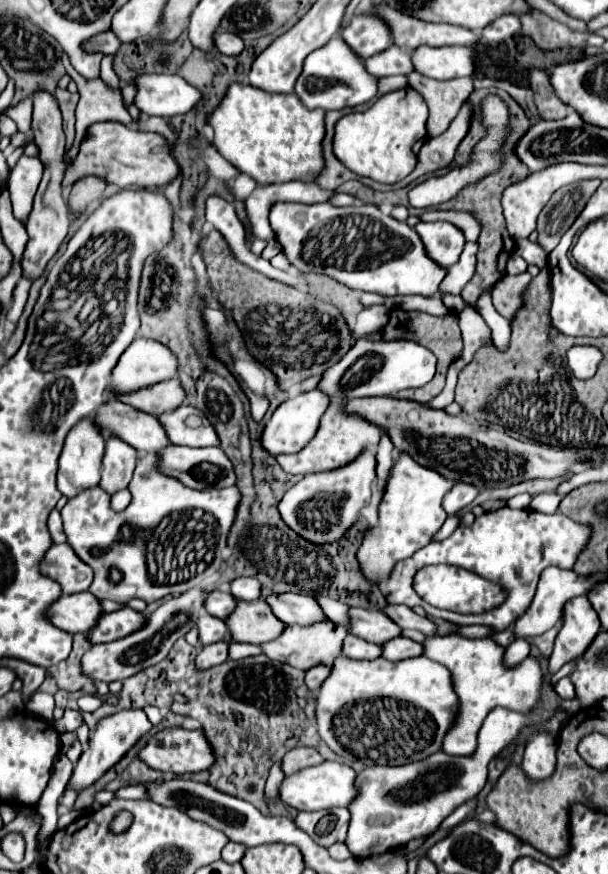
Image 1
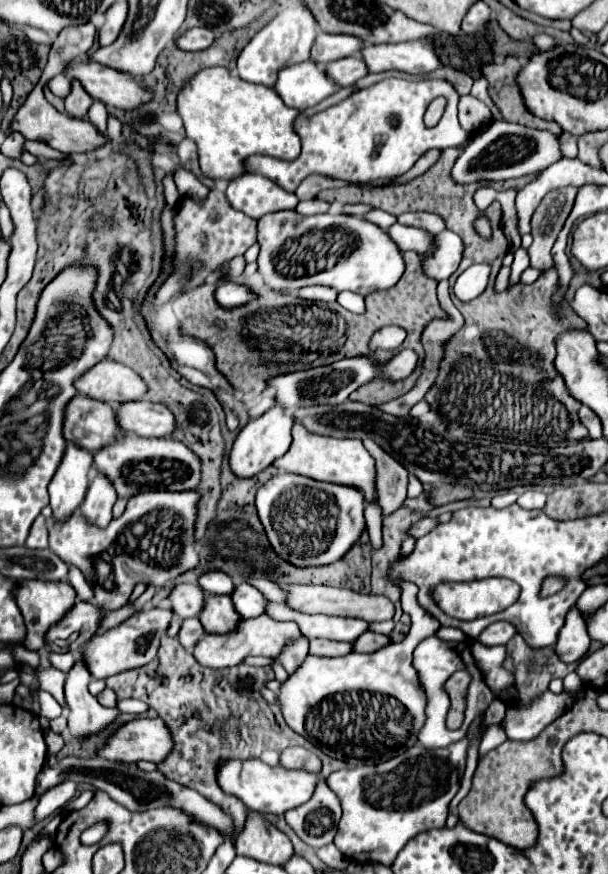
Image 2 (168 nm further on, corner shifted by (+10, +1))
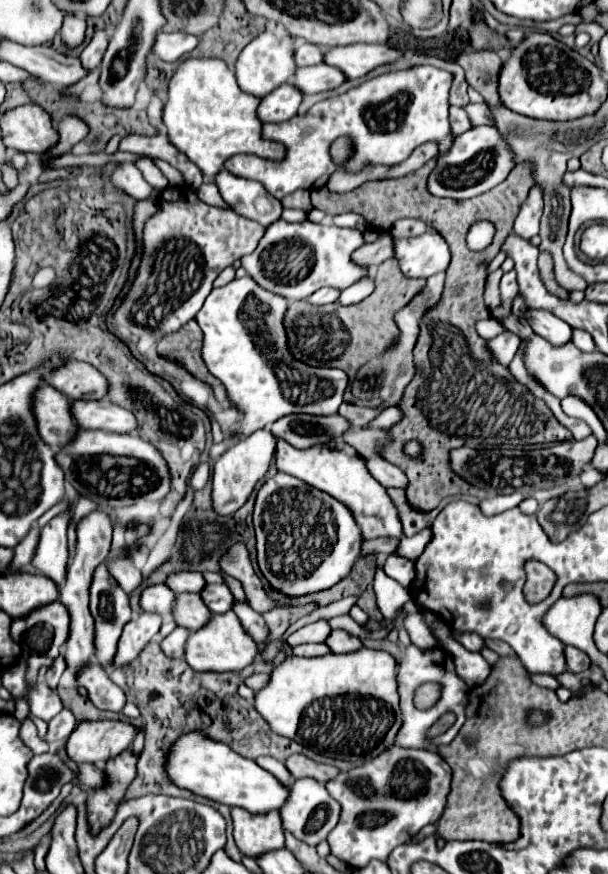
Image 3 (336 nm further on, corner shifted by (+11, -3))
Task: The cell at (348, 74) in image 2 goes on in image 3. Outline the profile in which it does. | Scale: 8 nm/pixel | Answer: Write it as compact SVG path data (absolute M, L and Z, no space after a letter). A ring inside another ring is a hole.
M316 64L308 68L298 68L294 82L296 88L300 88L304 94L316 94L342 86L346 82L346 74L340 68L328 64Z

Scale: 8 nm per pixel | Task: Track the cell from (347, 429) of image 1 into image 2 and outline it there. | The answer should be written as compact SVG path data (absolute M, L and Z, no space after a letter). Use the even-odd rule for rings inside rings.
M301 424L293 426L293 440L285 456L277 458L273 462L283 472L291 474L303 474L307 478L319 480L319 482L331 482L331 484L345 484L353 486L363 492L365 502L375 502L377 488L375 488L375 460L365 450L361 440L335 440L329 436L315 436L307 432Z

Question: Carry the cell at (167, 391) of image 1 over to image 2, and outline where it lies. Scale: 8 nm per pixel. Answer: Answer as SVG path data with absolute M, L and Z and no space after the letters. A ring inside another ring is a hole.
M103 360L101 364L89 368L89 372L81 374L75 388L79 394L107 402L111 406L143 398L147 392L145 382L131 368L111 360Z

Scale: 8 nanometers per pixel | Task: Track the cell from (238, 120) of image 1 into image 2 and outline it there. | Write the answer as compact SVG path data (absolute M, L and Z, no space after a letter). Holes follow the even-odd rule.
M223 66L197 72L177 94L177 112L187 138L197 146L197 160L209 178L231 180L243 174L243 160L251 154L265 154L279 160L295 160L301 140L293 130L297 110L285 106L275 90L251 84Z

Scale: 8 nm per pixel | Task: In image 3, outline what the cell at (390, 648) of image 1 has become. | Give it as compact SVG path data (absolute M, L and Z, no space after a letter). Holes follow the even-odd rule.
M332 630L332 636L328 640L328 646L336 652L336 654L348 654L348 652L356 652L362 648L362 640L358 636L352 636L344 630Z

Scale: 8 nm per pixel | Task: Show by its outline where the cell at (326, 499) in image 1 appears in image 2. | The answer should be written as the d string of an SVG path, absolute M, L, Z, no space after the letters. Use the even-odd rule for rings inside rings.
M279 472L257 490L255 504L271 548L295 568L317 568L341 560L365 530L365 500L361 492L351 486Z

